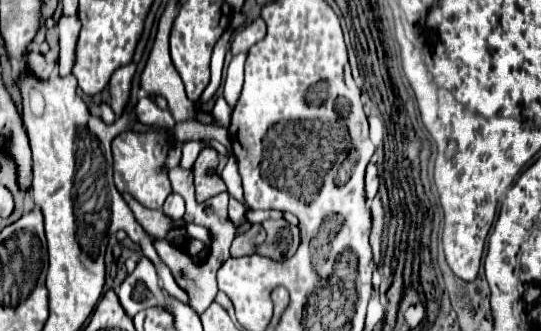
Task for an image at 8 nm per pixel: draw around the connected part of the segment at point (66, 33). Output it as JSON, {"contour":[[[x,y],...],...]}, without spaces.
{"contour":[[[62,18],[58,24],[60,30],[60,60],[58,68],[60,74],[70,74],[72,72],[72,62],[74,62],[74,52],[76,52],[76,40],[80,32],[80,22],[78,18]]]}

